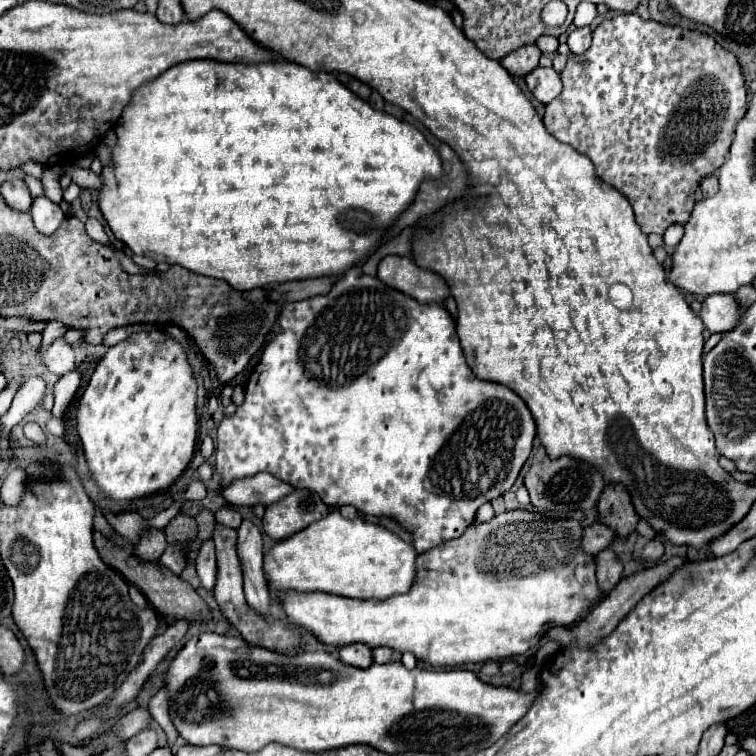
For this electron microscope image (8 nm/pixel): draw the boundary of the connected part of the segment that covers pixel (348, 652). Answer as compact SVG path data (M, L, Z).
M352 643L346 647L340 647L340 659L356 667L368 667L372 663L372 649L364 643Z

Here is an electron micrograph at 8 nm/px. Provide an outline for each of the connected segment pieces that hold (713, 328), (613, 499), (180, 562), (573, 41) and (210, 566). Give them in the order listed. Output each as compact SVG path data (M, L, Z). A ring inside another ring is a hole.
M714 293L702 301L700 319L710 333L732 331L742 317L742 309L734 293Z
M610 483L604 487L600 499L598 499L598 513L600 521L612 527L618 537L626 537L636 529L636 523L640 521L638 513L634 511L630 493L622 483Z
M168 545L162 559L160 559L162 565L170 567L170 571L174 571L176 575L182 573L182 569L186 567L186 559L184 559L184 553L182 553L182 547L178 545Z
M580 27L580 29L574 29L570 35L568 35L568 47L570 47L570 53L584 53L592 43L592 29L590 27Z
M206 539L196 557L196 571L204 589L212 591L216 583L216 557L214 557L214 541Z

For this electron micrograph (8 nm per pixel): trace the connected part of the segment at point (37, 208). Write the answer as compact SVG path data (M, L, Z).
M38 197L34 199L32 203L32 209L30 209L30 215L34 219L34 225L36 229L42 233L42 235L52 235L60 223L62 223L62 209L60 205L52 203L48 197Z

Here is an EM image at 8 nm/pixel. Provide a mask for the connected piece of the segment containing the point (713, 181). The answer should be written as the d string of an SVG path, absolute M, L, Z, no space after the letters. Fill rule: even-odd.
M708 175L706 179L700 181L702 197L712 197L716 191L718 191L718 177L716 175Z

